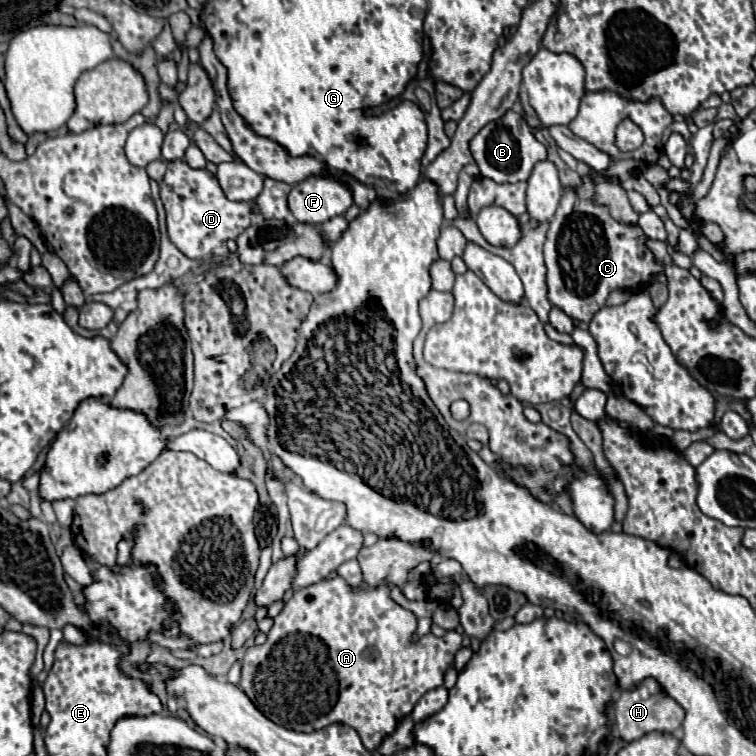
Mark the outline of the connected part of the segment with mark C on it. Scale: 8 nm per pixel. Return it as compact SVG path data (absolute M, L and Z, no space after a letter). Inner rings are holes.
M581 176L581 184L575 188L563 188L559 208L549 222L543 250L549 302L577 322L589 322L613 290L633 294L645 290L651 280L667 284L665 270L649 250L643 230L637 224L617 222L609 214L609 208L601 206L593 198L595 182L591 176Z

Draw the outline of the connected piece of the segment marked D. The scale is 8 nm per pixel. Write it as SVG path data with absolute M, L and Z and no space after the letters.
M187 162L169 164L167 172L161 180L161 200L167 212L167 230L169 238L185 256L207 260L211 252L221 246L225 240L235 240L249 224L249 208L253 202L231 202L223 194L217 178L213 178L207 170L193 170Z

